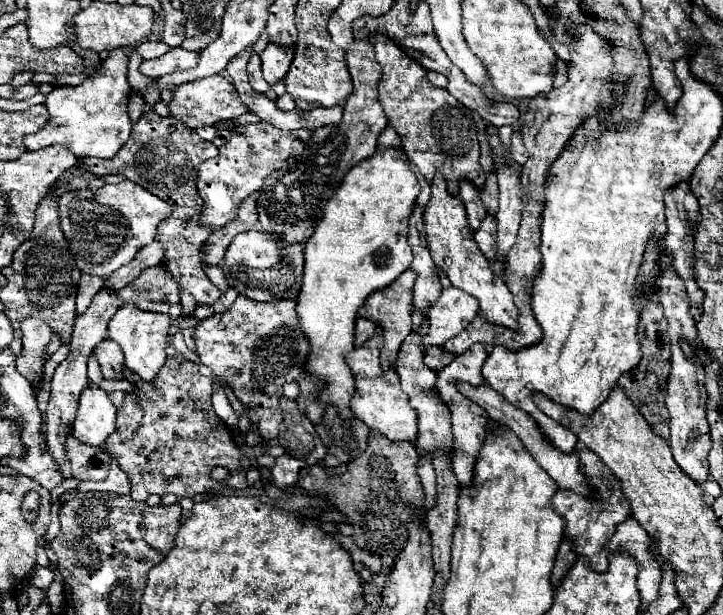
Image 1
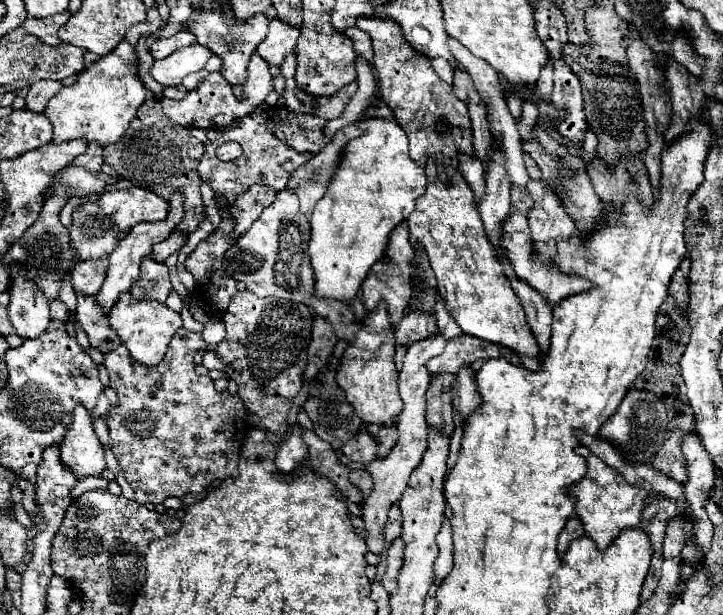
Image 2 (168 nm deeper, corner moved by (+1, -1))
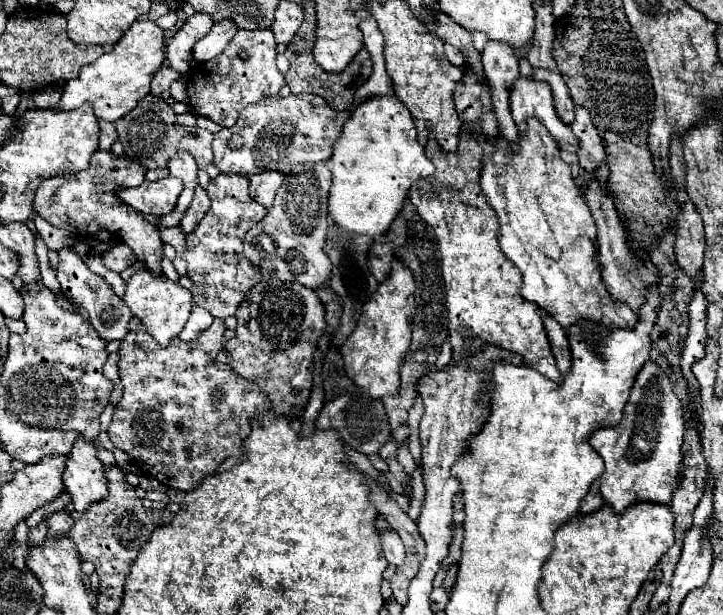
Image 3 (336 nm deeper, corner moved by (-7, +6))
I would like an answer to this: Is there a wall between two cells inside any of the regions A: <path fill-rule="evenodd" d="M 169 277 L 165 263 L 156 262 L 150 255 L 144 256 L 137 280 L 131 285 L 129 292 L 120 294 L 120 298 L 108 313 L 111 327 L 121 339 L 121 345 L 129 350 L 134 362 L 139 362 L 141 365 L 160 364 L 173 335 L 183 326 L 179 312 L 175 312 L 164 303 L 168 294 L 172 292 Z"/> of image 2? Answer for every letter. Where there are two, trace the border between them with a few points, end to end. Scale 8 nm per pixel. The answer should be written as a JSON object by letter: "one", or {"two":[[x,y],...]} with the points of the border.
{"A":{"two":[[128,292],[134,297],[157,299],[163,303]]}}

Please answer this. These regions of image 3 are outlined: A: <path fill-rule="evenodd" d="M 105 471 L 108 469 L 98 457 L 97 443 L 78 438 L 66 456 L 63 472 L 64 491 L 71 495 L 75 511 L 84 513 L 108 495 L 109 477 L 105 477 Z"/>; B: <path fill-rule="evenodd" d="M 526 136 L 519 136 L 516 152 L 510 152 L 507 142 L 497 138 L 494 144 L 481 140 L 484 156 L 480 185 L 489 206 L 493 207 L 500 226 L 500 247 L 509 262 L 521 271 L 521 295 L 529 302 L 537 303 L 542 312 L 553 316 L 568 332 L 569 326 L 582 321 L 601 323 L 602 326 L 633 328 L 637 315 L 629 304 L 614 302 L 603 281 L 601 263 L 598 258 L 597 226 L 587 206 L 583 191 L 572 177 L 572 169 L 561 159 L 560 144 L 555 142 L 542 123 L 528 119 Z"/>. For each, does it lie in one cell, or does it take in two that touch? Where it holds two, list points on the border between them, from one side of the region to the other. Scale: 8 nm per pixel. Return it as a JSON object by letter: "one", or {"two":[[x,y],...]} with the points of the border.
{"A":"one","B":"one"}

